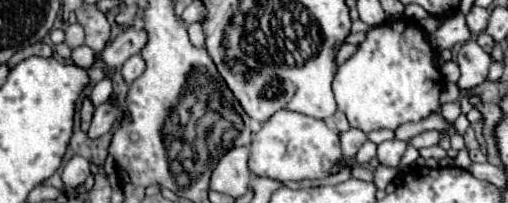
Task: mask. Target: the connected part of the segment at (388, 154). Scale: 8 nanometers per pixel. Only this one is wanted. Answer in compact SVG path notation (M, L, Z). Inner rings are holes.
M387 140L387 142L381 142L377 146L377 158L383 166L391 166L391 168L399 168L401 172L405 172L407 168L401 168L401 156L405 154L405 148L407 148L407 142L405 140Z

